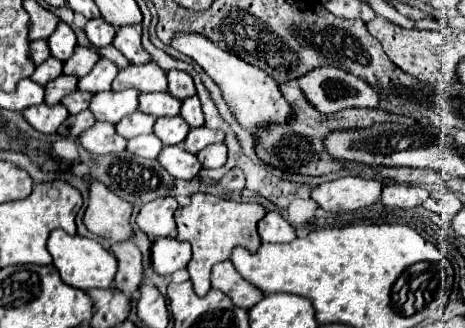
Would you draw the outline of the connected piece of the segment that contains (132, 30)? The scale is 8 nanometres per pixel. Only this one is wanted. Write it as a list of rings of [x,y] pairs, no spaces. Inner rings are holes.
[[[128,25],[116,31],[116,39],[112,45],[130,61],[130,63],[148,63],[150,53],[142,47],[142,25]]]

